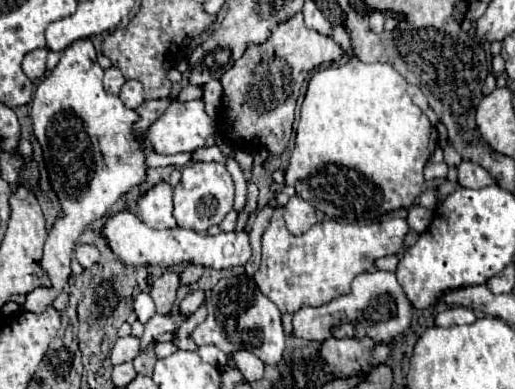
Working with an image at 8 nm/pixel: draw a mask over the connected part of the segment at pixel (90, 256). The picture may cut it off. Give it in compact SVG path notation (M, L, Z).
M81 244L81 246L77 246L77 250L75 250L75 258L77 258L77 262L79 262L83 268L91 268L91 266L99 260L99 250L97 250L95 246Z

